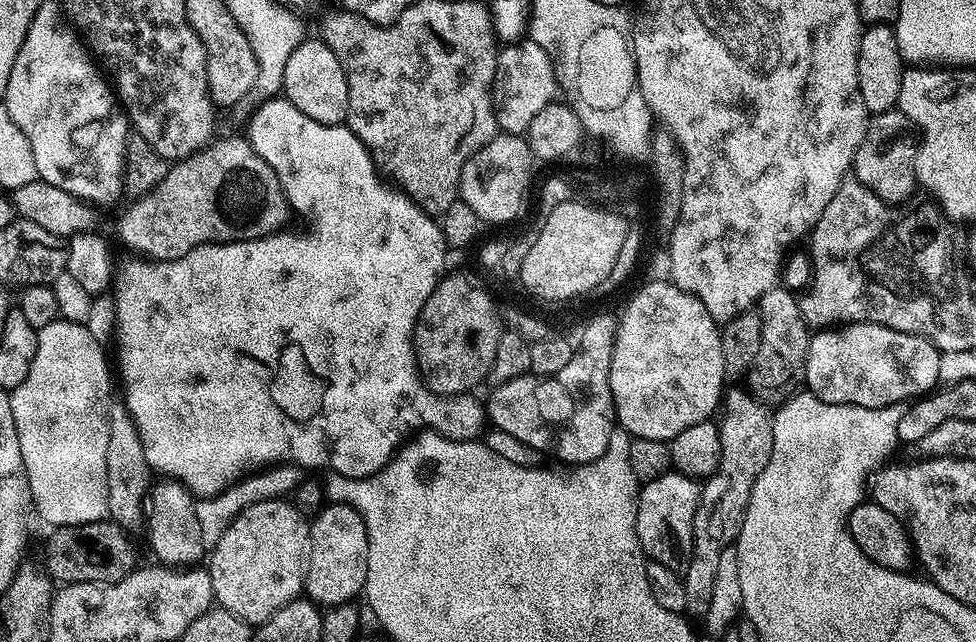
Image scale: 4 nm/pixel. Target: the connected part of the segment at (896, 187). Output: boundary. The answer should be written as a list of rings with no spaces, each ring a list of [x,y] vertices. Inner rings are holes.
[[[899,110],[877,112],[869,119],[868,129],[852,159],[851,171],[870,190],[888,203],[898,206],[912,191],[917,191],[916,150],[918,129],[906,114]]]

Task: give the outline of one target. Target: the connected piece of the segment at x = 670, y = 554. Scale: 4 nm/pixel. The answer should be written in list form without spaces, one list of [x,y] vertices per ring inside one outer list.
[[[675,470],[641,487],[636,498],[636,533],[651,563],[670,566],[675,572],[688,567],[688,557],[692,555],[692,523],[700,501],[700,489],[697,481]]]

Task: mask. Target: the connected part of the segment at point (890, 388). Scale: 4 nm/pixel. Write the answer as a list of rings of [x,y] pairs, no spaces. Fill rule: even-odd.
[[[845,324],[820,330],[808,341],[802,377],[807,391],[827,404],[853,404],[867,408],[885,408],[911,402],[935,389],[940,380],[940,349],[926,338],[890,330],[877,324]]]

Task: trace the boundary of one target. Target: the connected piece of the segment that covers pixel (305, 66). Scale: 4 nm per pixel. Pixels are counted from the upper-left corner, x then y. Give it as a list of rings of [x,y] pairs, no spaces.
[[[306,38],[296,47],[294,54],[290,54],[290,62],[286,62],[286,74],[284,75],[284,86],[282,89],[283,99],[288,100],[306,118],[314,118],[314,122],[323,124],[344,124],[348,119],[348,76],[342,70],[342,62],[334,58],[334,50],[324,44],[323,39]]]

